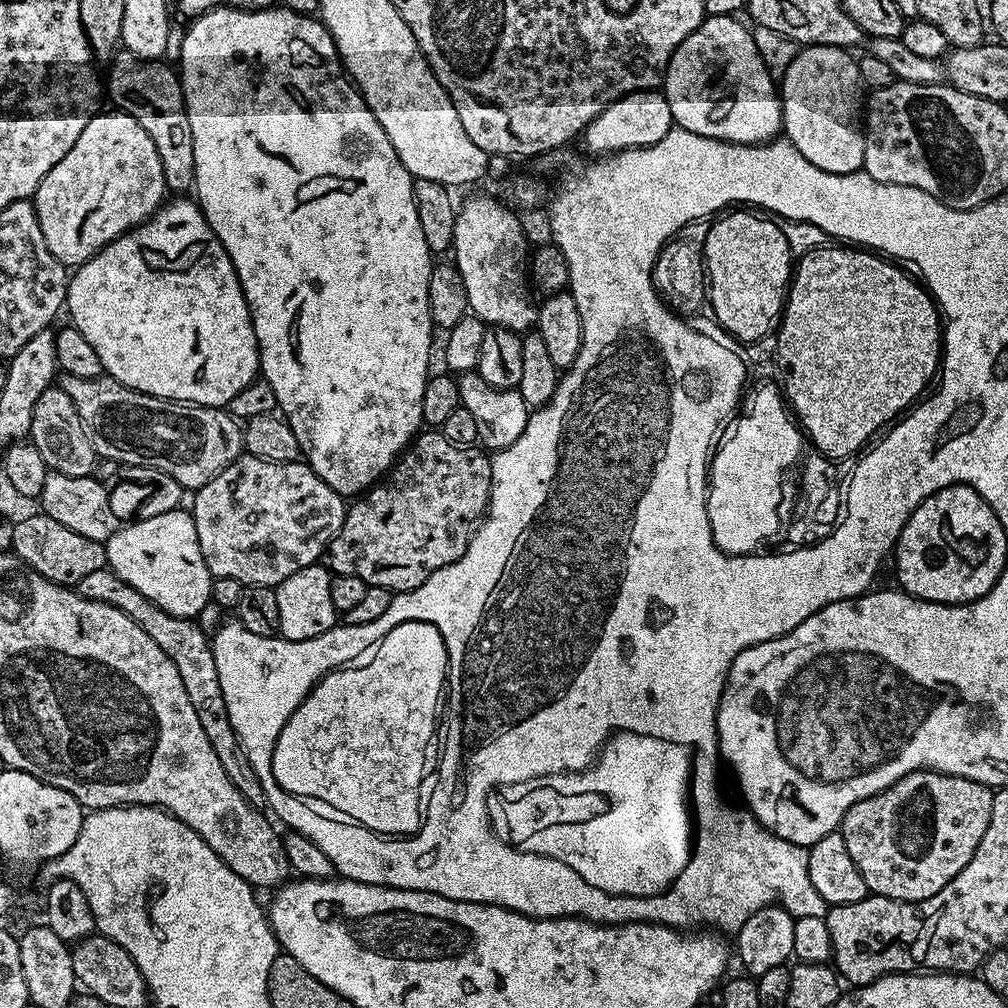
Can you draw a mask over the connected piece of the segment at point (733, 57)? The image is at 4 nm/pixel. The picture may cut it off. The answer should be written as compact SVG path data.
M708 16L674 50L664 75L662 91L670 106L673 125L690 134L702 134L706 138L725 140L731 144L767 144L782 132L782 109L777 81L762 62L760 45L753 38L749 25L731 16Z

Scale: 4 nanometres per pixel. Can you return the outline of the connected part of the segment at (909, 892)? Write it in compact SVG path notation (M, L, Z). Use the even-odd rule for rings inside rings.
M931 770L911 772L886 790L862 802L854 802L854 806L846 810L838 830L850 850L850 858L854 858L858 870L862 870L862 878L866 878L871 895L891 900L925 900L949 884L966 862L970 862L974 850L978 850L986 826L990 826L993 795L993 789L970 778L947 776Z

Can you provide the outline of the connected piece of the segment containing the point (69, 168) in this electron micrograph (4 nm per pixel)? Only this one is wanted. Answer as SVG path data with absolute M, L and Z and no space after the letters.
M119 110L104 111L97 111L90 122L86 122L86 130L82 130L82 134L78 134L78 142L70 146L70 154L66 154L66 158L62 158L46 178L42 178L35 196L31 197L38 214L38 226L42 226L42 238L46 238L50 254L66 266L85 264L122 233L147 222L166 200L162 158L158 158L158 150L154 150L150 134L146 134L130 114Z

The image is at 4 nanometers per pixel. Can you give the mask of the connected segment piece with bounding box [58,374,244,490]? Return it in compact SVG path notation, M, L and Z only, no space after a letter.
M107 374L98 378L61 375L58 386L70 394L78 418L82 418L92 437L97 457L117 460L117 465L162 470L185 490L195 490L206 486L210 478L242 454L244 433L241 425L224 408L163 400L134 390Z

